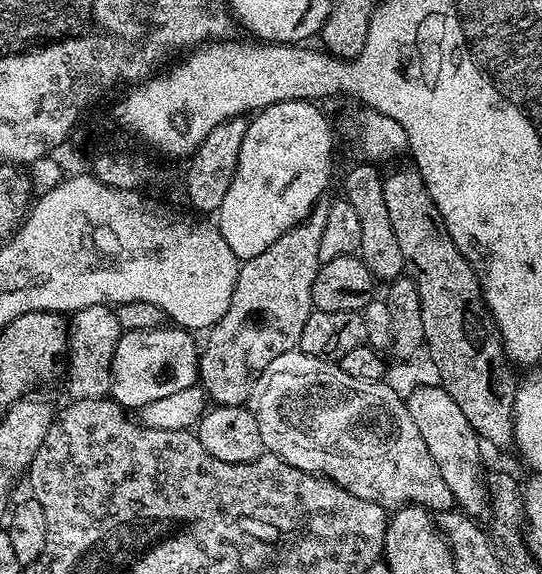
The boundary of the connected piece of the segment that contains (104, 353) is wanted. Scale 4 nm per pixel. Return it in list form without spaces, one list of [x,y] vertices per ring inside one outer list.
[[[109,305],[84,307],[69,318],[68,364],[64,369],[64,377],[66,373],[66,389],[73,400],[100,399],[109,394],[112,355],[116,355],[116,343],[123,332],[114,309]]]

